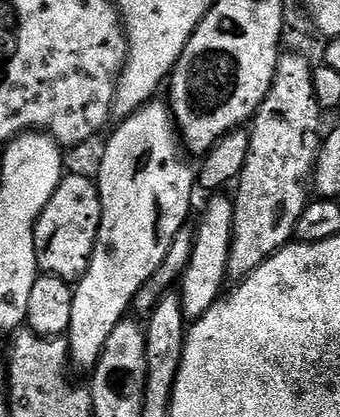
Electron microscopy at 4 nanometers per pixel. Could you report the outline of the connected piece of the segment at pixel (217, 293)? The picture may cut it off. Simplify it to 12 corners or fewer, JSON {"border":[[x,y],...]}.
{"border":[[218,193],[180,280],[184,317],[204,317],[228,283],[234,201]]}

